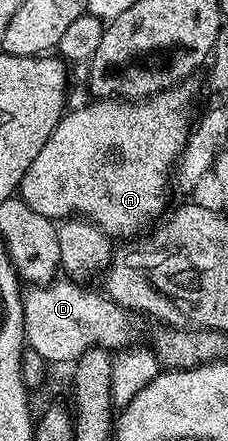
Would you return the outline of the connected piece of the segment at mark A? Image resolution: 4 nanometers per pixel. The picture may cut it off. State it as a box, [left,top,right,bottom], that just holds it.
[20,83,194,239]

